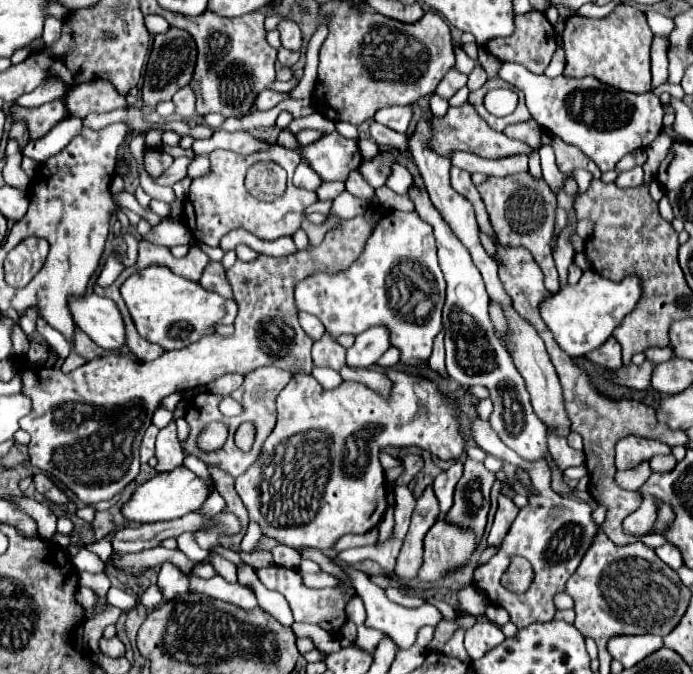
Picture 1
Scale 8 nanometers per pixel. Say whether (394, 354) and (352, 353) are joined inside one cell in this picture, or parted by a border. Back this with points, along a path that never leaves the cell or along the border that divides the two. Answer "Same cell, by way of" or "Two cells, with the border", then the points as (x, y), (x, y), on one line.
Two cells, with the border (376, 366), (376, 363), (379, 361), (379, 358), (382, 358), (383, 354), (385, 354), (385, 352), (388, 352), (389, 348), (392, 348), (392, 346)

